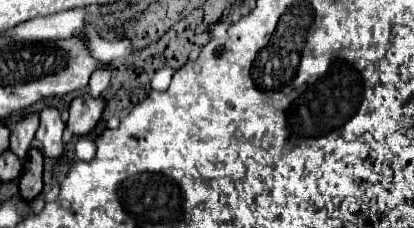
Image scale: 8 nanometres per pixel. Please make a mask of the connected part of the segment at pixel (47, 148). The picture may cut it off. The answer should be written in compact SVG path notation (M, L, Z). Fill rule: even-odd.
M46 106L40 112L40 128L36 132L36 146L42 150L44 156L58 158L64 150L62 132L66 128L66 122L60 116L60 110L54 106Z

